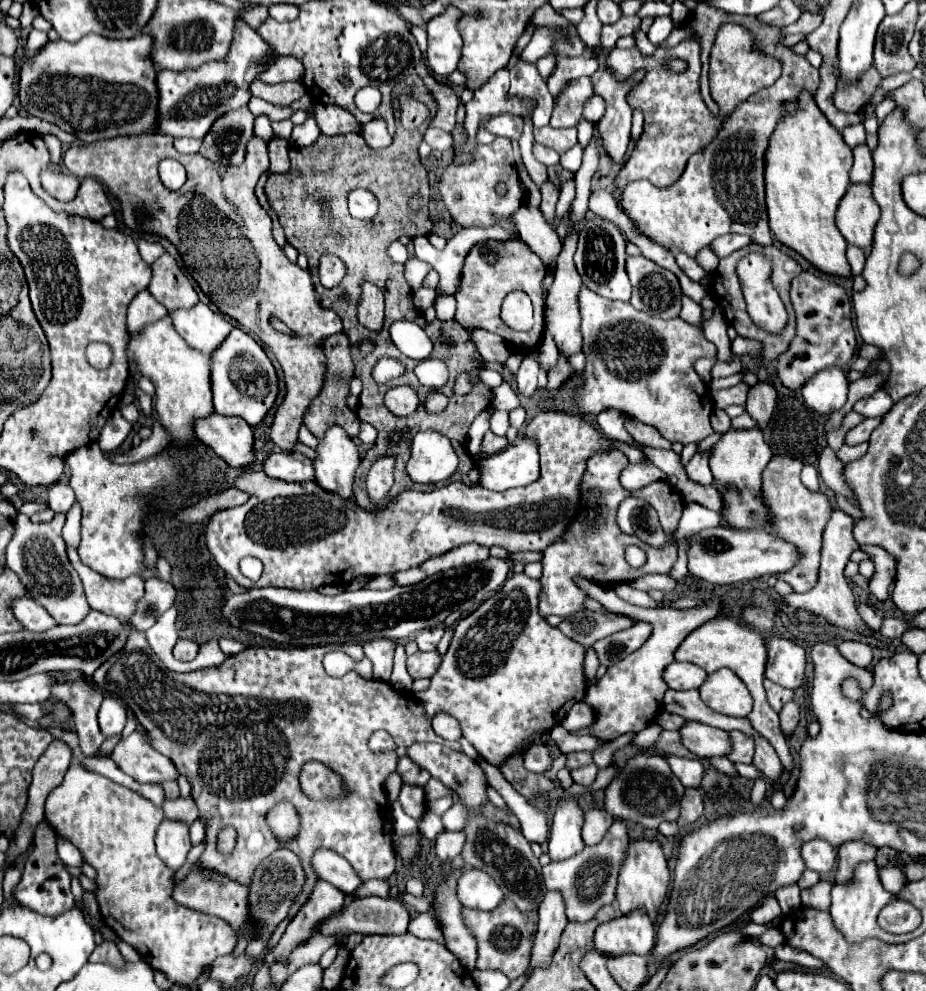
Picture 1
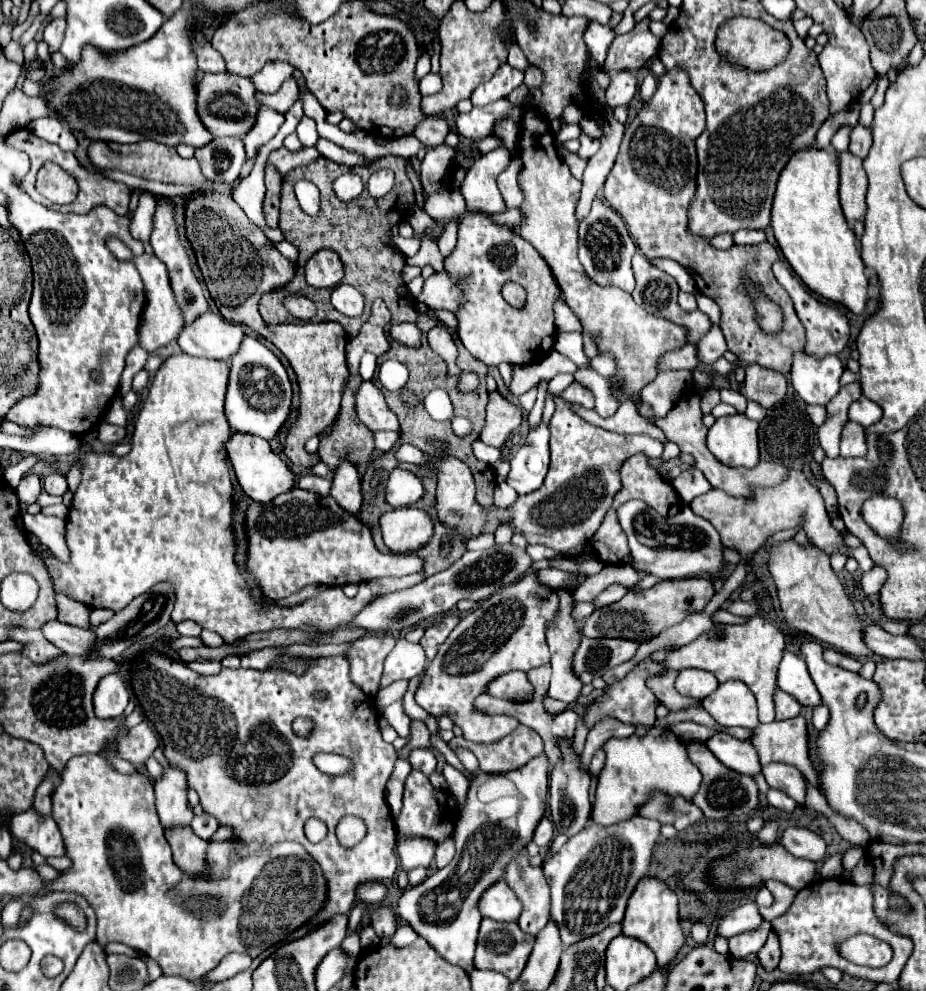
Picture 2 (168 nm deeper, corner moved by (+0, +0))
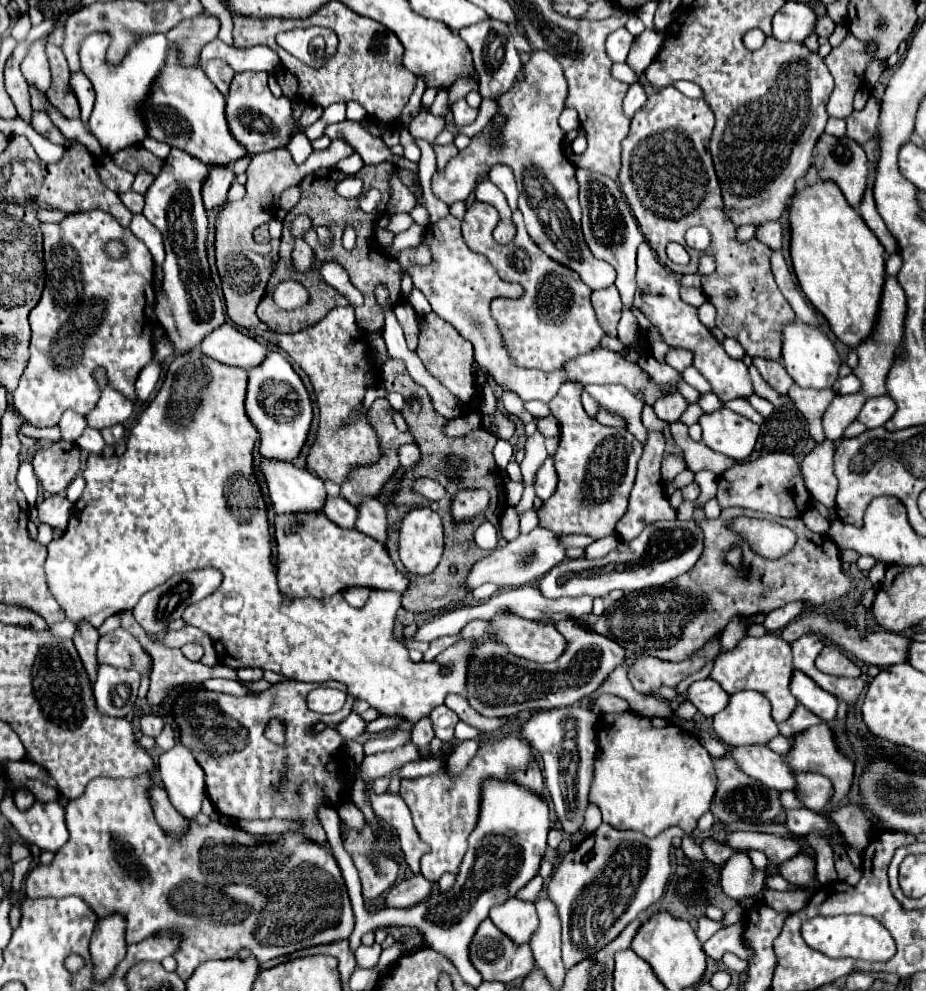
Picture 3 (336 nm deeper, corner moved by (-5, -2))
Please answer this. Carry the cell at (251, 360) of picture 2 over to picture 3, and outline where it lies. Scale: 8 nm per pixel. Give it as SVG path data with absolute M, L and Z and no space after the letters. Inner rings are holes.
M271 350L269 358L265 358L265 362L257 366L257 370L249 372L247 414L259 430L259 452L265 460L293 462L295 458L299 458L313 422L311 396L289 360L277 350Z

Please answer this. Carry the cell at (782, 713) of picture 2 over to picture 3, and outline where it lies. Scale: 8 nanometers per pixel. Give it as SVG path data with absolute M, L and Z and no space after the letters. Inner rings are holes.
M799 704L795 708L795 714L789 720L785 720L785 722L779 724L779 730L781 730L783 736L793 738L793 736L805 732L809 726L815 726L815 724L821 724L821 720L813 712L809 712L805 706Z

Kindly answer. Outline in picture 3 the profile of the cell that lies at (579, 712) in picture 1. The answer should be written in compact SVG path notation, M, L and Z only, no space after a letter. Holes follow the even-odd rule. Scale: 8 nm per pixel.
M581 704L541 710L533 714L525 724L519 726L519 734L529 740L531 748L539 754L543 762L543 776L549 788L555 812L559 816L565 836L571 836L579 830L583 814L587 808L587 794L593 778L593 760L597 752L597 716Z

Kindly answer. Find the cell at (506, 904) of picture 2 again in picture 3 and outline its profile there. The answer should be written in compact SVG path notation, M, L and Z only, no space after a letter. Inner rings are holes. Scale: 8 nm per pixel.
M511 898L509 902L495 906L489 914L493 924L509 936L517 946L529 944L533 934L539 928L539 916L533 902L521 902L517 898Z

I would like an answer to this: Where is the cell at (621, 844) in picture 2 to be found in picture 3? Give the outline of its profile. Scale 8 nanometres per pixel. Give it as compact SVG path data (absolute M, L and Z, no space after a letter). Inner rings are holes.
M601 824L575 850L565 854L549 880L547 894L559 910L567 970L613 942L629 922L663 896L671 874L669 850L675 836L683 836L683 830L669 828L655 838L647 838L641 832L623 832Z

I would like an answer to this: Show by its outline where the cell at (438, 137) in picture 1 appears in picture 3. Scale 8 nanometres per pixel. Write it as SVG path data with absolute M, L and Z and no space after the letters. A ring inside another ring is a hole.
M419 112L411 124L409 124L409 132L413 138L423 138L427 142L433 142L437 138L437 134L445 128L445 118L437 118L433 114Z

